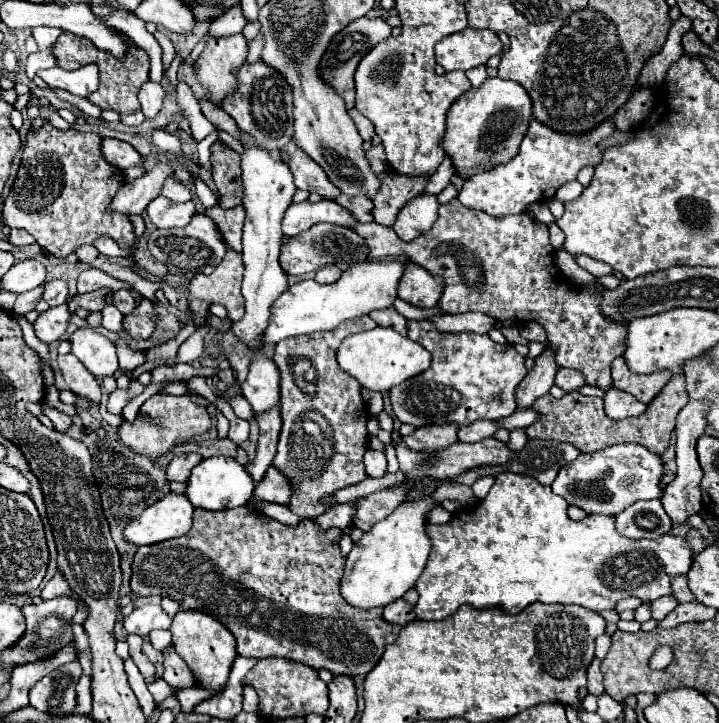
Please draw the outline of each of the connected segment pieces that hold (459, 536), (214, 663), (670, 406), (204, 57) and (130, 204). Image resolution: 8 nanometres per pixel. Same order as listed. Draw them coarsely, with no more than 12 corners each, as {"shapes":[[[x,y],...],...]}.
{"shapes":[[[503,472],[429,524],[419,620],[671,596],[685,538]],[[179,610],[171,634],[201,688],[223,688],[233,634],[201,610]],[[673,372],[637,418],[609,420],[581,392],[533,402],[527,438],[597,452],[621,442],[663,454],[689,402]],[[209,36],[195,76],[221,104],[247,58],[245,36]],[[157,164],[137,180],[125,182],[113,210],[143,214],[171,176],[169,164]]]}

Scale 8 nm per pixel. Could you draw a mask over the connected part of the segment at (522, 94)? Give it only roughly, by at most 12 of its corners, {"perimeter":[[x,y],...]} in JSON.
{"perimeter":[[487,78],[451,104],[455,174],[507,164],[529,128],[525,88]]}

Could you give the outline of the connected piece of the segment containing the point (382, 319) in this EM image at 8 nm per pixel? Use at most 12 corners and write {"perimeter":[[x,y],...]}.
{"perimeter":[[395,308],[373,310],[377,326],[407,334],[407,320]]}

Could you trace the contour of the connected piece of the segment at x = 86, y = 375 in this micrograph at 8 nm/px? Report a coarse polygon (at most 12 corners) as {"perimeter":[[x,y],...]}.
{"perimeter":[[73,354],[59,356],[71,392],[101,400],[95,376]]}

